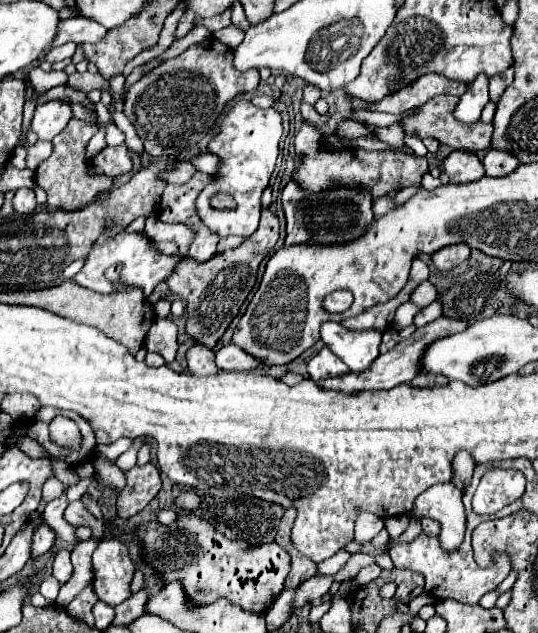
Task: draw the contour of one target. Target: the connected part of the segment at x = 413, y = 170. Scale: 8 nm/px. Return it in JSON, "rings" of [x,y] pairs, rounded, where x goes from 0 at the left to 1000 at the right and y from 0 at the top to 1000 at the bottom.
{"rings":[[[559,197],[548,216],[548,239],[552,239],[548,283],[559,289],[559,295],[578,302],[667,289],[667,292],[686,292],[693,311],[708,311],[745,295],[783,289],[786,273],[794,273],[794,248],[757,245],[745,239],[664,239],[664,235],[641,235],[634,242],[619,242],[597,235],[597,220],[600,220],[599,205],[582,197]]]}

